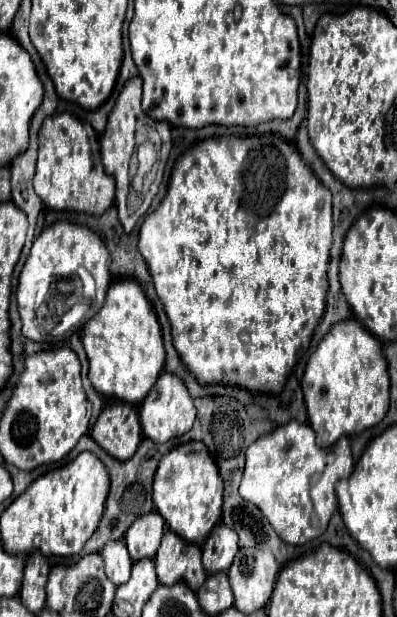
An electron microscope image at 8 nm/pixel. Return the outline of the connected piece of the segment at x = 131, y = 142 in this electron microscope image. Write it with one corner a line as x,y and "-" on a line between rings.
135,76
131,78
123,92
119,94
119,100
109,116
109,122
107,122
107,130
105,134
101,136
101,160
105,164
105,170
111,172
117,180
117,194
115,194
115,204
117,204
117,210
119,210
119,220
125,228
125,232
131,232
139,220
139,214
129,214
127,212
127,194
129,194
129,162
131,162
131,156
135,152
135,126
139,117
143,114
141,107
142,99
142,84
143,80
141,76

